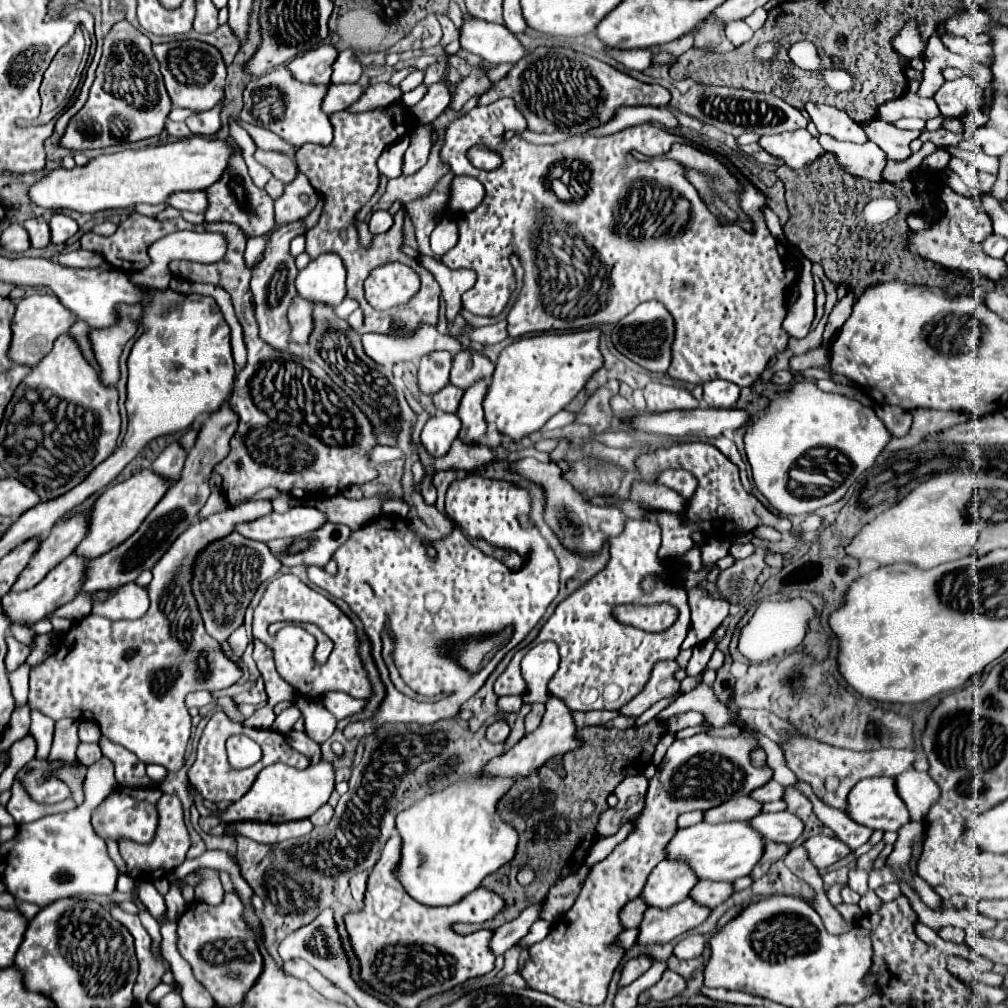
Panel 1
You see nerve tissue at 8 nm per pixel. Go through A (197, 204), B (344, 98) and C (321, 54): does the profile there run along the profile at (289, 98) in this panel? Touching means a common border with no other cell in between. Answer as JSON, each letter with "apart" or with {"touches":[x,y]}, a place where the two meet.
{"A":"apart","B":{"touches":[322,101]},"C":{"touches":[303,81]}}

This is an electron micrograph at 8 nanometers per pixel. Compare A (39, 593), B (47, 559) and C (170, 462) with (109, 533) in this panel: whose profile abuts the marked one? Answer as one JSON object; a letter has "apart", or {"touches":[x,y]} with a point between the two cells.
{"A":{"touches":[81,556]},"B":{"touches":[86,531]},"C":{"touches":[160,474]}}

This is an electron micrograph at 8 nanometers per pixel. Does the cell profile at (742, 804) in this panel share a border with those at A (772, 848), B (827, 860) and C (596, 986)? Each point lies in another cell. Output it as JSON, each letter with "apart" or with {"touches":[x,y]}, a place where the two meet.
{"A":"apart","B":"apart","C":{"touches":[726,800]}}

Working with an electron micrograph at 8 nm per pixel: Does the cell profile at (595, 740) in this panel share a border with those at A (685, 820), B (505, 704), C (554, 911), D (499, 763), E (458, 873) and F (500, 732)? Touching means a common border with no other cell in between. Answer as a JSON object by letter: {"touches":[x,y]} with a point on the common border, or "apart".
{"A":"apart","B":"apart","C":{"touches":[549,890]},"D":{"touches":[579,746]},"E":{"touches":[509,823]},"F":"apart"}

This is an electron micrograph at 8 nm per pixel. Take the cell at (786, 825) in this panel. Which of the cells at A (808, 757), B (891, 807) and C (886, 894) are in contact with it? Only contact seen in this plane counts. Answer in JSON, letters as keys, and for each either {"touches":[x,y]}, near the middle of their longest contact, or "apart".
{"A":"apart","B":"apart","C":"apart"}

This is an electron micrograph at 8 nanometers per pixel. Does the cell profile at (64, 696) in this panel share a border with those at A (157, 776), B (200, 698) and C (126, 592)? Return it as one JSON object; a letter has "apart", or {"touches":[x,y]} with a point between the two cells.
{"A":{"touches":[159,765]},"B":{"touches":[193,692]},"C":{"touches":[126,619]}}

